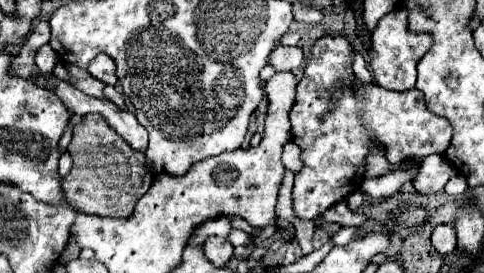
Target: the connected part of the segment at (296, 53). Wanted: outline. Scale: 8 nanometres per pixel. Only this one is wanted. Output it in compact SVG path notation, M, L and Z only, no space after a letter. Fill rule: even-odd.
M277 46L273 54L269 54L269 64L281 70L297 70L303 62L303 50L299 46Z

